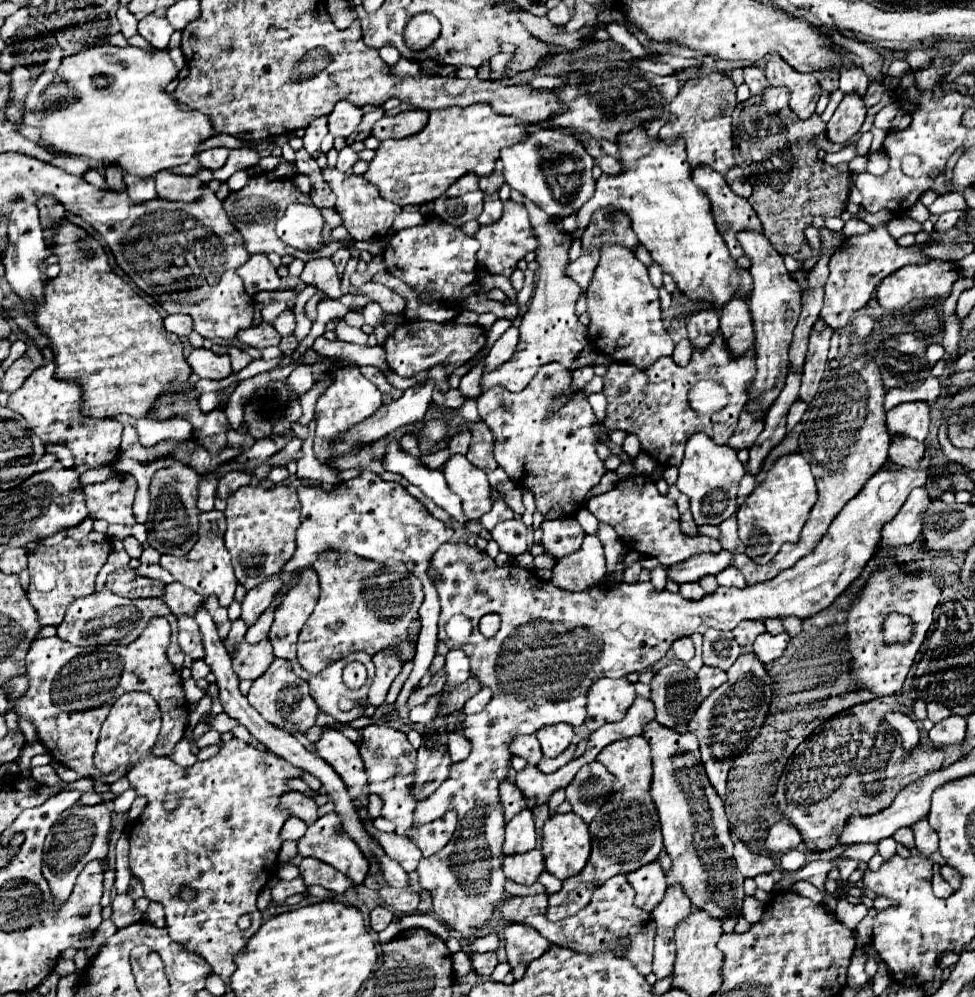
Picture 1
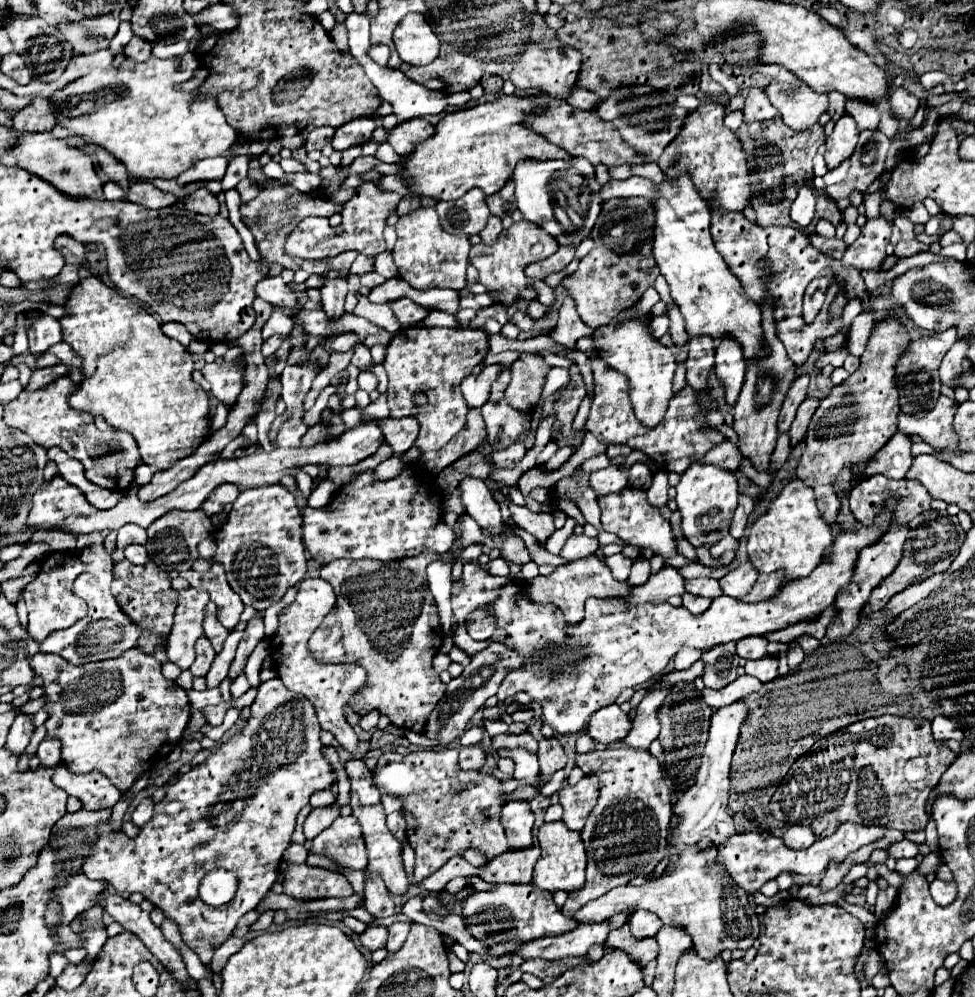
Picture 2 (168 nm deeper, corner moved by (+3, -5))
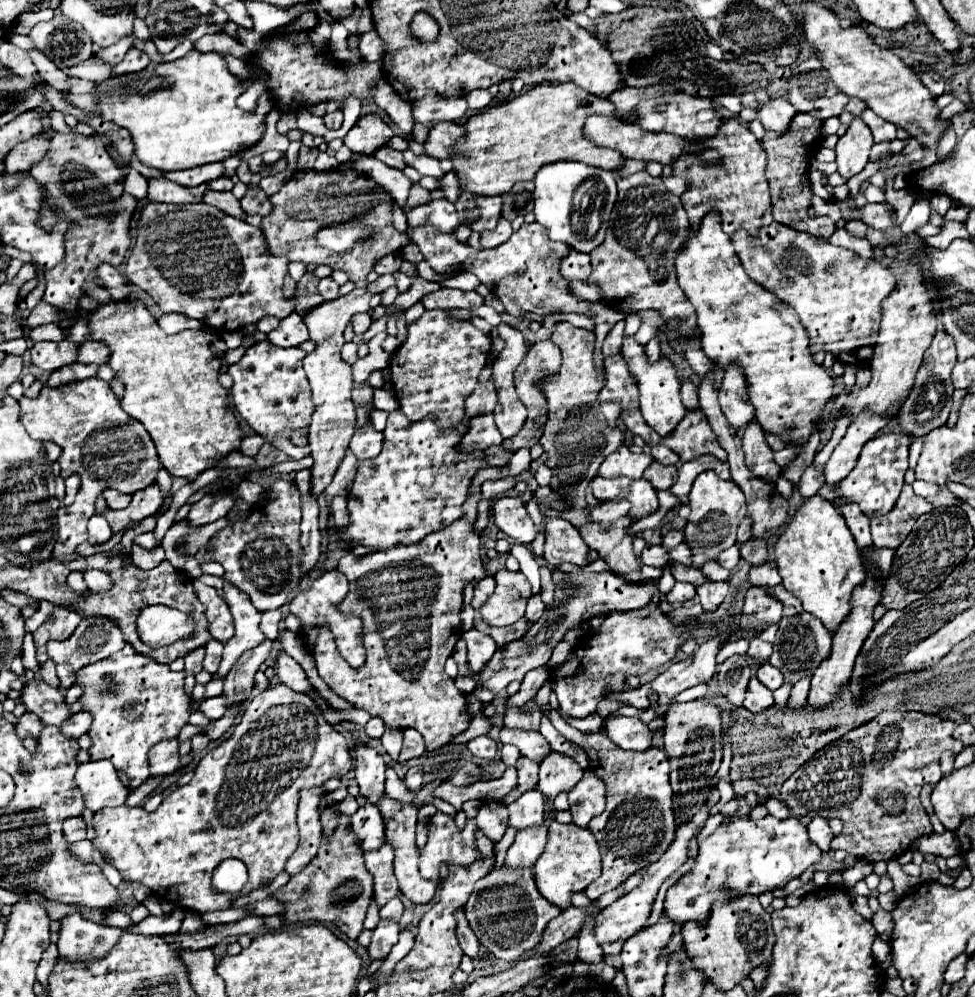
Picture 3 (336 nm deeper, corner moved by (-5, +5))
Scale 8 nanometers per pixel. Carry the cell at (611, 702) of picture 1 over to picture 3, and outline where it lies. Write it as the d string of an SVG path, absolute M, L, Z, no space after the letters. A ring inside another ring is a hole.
M611 714L605 718L605 734L625 750L647 750L651 746L651 730L639 718Z

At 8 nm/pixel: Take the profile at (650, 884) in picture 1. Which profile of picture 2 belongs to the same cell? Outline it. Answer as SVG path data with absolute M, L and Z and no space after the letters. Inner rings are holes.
M635 910L633 916L631 916L631 920L629 920L631 934L633 934L637 940L655 936L661 926L663 926L663 922L659 920L657 914L653 914L653 912L643 912L643 910Z

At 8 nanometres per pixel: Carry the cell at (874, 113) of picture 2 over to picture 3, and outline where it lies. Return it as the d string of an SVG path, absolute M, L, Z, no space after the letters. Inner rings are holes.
M865 108L861 112L861 120L871 128L873 132L873 138L875 142L881 142L881 140L895 140L895 124L879 118L877 114L873 114L873 110Z

